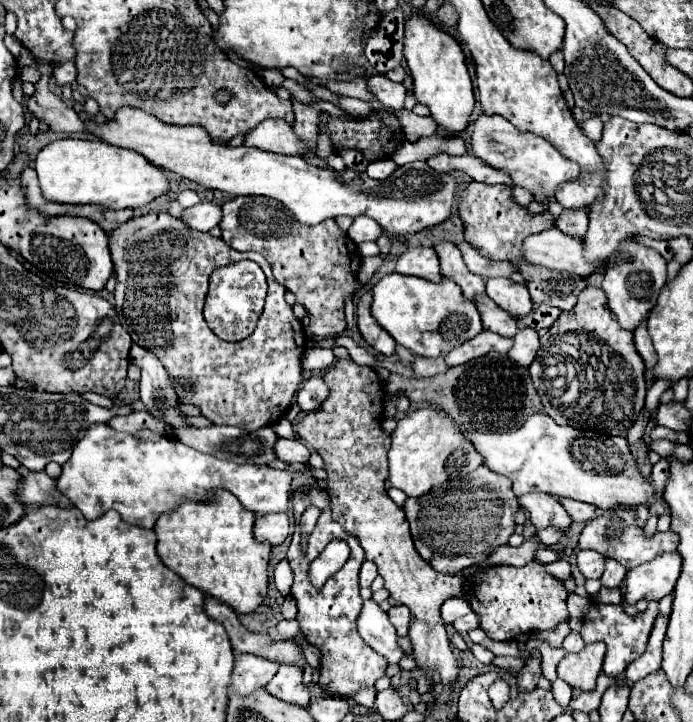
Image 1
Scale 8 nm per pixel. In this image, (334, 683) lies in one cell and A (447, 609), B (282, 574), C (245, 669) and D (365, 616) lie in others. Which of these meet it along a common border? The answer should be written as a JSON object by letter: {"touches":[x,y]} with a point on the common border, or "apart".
{"A":"apart","B":{"touches":[292,573]},"C":"apart","D":{"touches":[364,640]}}

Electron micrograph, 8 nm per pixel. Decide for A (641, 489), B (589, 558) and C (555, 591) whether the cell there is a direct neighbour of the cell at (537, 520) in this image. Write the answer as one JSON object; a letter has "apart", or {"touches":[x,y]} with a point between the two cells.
{"A":{"touches":[537,491]},"B":"apart","C":"apart"}

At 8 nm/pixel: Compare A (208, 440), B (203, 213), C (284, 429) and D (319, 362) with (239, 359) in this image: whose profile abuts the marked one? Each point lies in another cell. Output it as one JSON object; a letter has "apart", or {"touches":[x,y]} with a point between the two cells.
{"A":{"touches":[242,427]},"B":{"touches":[198,230]},"C":{"touches":[276,420]},"D":{"touches":[302,358]}}

